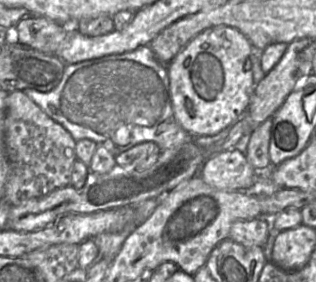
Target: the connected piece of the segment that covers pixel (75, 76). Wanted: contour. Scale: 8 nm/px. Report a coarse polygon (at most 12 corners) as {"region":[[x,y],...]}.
{"region":[[149,46],[66,64],[23,92],[76,142],[207,147],[174,116]]}

